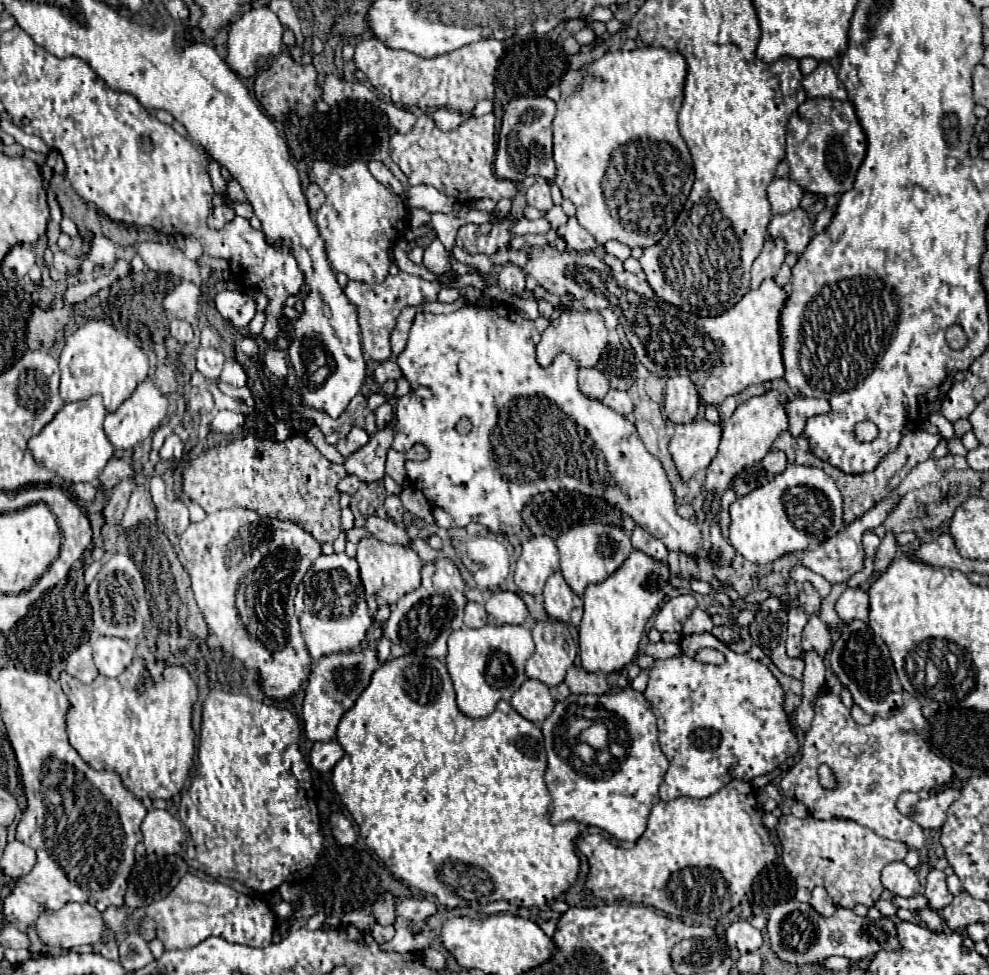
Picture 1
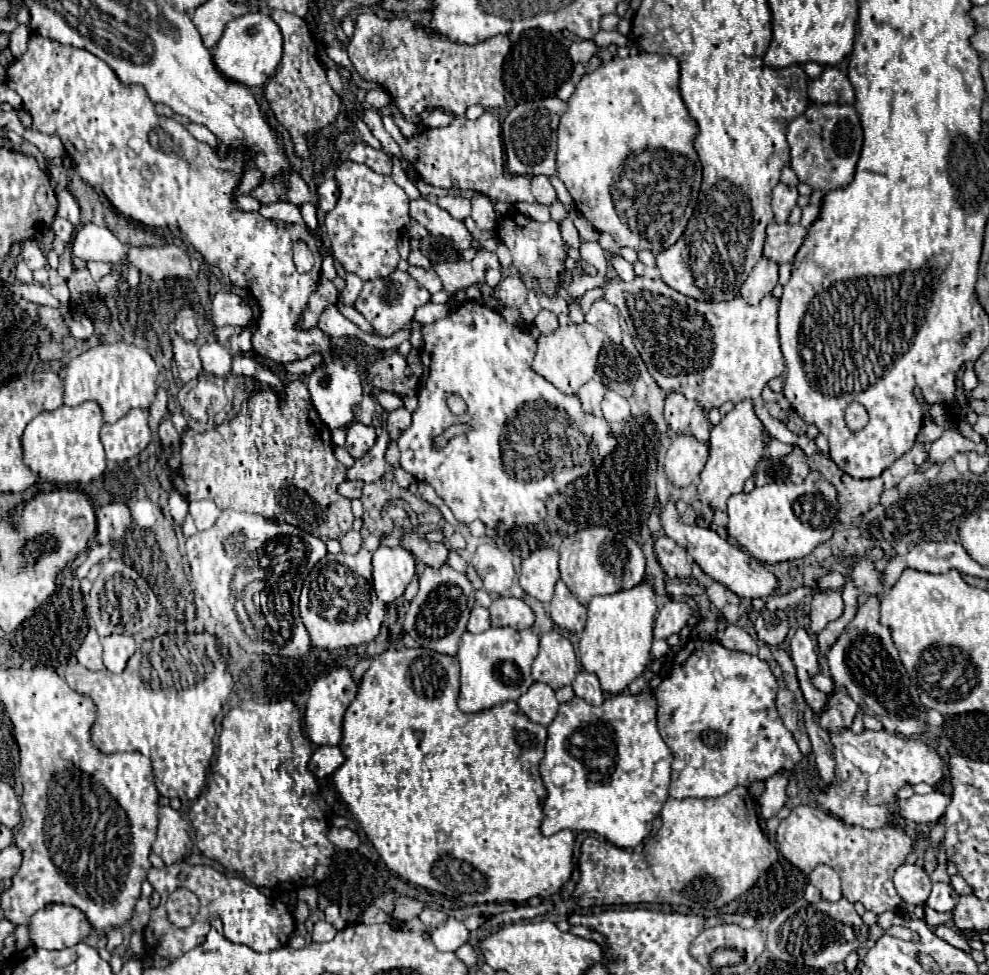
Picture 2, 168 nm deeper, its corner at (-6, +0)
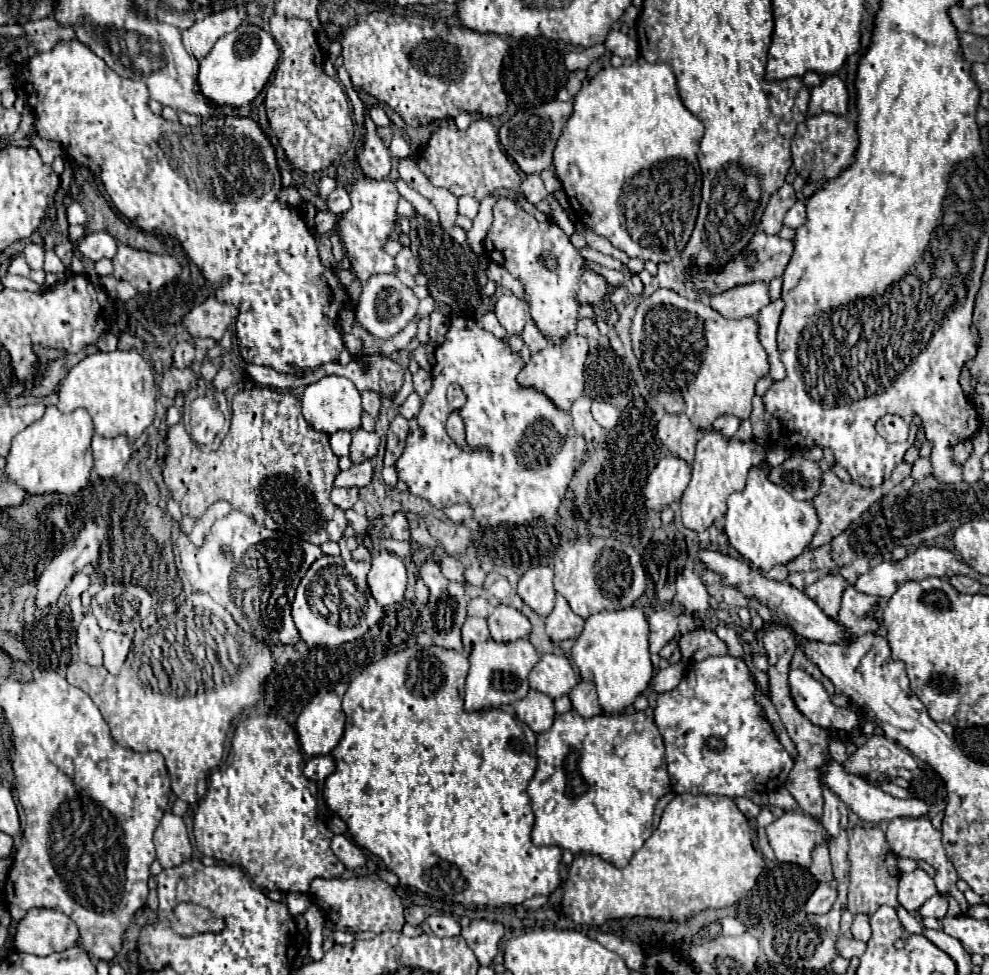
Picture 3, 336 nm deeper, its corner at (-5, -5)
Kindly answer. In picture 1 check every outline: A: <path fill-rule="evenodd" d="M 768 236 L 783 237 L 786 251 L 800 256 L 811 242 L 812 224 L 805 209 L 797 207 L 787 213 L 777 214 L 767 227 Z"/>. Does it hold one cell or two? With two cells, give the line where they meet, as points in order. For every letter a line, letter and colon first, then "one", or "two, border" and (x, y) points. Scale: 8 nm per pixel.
A: one

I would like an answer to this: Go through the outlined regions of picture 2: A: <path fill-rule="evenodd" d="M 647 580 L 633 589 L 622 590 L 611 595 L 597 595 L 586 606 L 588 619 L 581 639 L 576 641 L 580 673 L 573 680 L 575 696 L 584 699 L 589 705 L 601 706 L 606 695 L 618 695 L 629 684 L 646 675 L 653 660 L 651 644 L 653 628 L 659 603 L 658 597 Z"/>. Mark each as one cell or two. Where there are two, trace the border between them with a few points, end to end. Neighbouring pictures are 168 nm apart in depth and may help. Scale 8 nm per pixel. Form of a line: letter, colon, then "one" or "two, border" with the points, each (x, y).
A: two, border (581, 669), (591, 672), (598, 679), (600, 688), (605, 695)

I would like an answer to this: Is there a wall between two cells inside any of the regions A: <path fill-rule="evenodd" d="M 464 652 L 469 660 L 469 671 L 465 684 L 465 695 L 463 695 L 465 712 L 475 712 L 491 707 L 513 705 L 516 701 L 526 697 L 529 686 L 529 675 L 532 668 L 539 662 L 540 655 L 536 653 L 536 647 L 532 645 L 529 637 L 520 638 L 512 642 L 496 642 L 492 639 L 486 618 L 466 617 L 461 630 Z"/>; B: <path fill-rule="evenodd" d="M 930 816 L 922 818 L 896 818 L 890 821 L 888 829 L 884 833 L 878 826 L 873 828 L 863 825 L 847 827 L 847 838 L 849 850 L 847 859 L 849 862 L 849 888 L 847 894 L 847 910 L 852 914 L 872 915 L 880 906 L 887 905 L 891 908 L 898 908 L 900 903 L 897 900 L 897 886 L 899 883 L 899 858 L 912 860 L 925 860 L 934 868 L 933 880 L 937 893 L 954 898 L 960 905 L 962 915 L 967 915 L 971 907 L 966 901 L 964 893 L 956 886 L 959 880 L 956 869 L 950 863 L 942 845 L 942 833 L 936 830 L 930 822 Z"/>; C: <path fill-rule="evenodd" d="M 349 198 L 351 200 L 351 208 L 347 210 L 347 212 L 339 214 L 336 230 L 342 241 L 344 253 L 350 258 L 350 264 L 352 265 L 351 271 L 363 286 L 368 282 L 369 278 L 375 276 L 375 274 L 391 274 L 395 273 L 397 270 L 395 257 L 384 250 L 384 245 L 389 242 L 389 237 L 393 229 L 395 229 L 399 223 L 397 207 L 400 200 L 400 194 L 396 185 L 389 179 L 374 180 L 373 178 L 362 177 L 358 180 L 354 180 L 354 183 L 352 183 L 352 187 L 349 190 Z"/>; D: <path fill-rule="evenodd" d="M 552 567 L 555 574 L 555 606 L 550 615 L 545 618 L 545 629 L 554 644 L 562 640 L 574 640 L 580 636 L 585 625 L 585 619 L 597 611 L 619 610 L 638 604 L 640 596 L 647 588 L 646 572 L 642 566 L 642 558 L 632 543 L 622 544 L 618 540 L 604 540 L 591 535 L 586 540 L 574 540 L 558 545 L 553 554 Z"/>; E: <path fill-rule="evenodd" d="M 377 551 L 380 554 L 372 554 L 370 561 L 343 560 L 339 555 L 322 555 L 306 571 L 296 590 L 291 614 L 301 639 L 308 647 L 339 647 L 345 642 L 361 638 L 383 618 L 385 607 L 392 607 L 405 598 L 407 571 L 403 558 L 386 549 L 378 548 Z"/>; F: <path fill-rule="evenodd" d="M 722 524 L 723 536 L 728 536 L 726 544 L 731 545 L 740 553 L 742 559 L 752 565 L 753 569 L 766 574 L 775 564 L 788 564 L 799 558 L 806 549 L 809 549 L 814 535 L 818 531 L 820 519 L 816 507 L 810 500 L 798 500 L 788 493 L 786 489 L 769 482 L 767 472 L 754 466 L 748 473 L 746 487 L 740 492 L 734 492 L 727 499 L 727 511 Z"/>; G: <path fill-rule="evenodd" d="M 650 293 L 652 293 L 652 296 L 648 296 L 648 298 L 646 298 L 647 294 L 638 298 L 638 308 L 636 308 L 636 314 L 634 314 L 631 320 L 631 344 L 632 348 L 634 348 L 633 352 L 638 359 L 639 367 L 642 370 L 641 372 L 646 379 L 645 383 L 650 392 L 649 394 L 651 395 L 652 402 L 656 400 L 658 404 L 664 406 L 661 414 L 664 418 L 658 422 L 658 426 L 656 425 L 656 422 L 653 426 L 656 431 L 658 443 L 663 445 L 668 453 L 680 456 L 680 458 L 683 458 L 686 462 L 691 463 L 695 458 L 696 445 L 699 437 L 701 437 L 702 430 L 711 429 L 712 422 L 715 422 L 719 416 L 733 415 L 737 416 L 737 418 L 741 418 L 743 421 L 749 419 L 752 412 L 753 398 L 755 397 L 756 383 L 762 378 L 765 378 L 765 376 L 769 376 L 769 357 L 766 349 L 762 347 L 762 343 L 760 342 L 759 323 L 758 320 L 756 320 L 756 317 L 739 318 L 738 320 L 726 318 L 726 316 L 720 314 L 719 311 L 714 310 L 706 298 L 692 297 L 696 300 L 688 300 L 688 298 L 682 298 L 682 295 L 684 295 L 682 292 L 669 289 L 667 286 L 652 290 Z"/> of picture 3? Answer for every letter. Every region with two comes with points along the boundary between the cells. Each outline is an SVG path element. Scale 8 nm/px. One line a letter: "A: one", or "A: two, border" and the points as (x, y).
A: two, border (491, 637), (484, 641), (474, 642), (466, 652)
B: two, border (885, 832), (888, 846), (899, 857)
C: one
D: two, border (555, 593), (559, 593), (567, 601), (569, 607), (584, 619)
E: two, border (370, 561), (366, 583), (373, 599), (383, 608)
F: one
G: two, border (663, 412), (677, 413), (683, 411), (690, 421), (701, 430)

